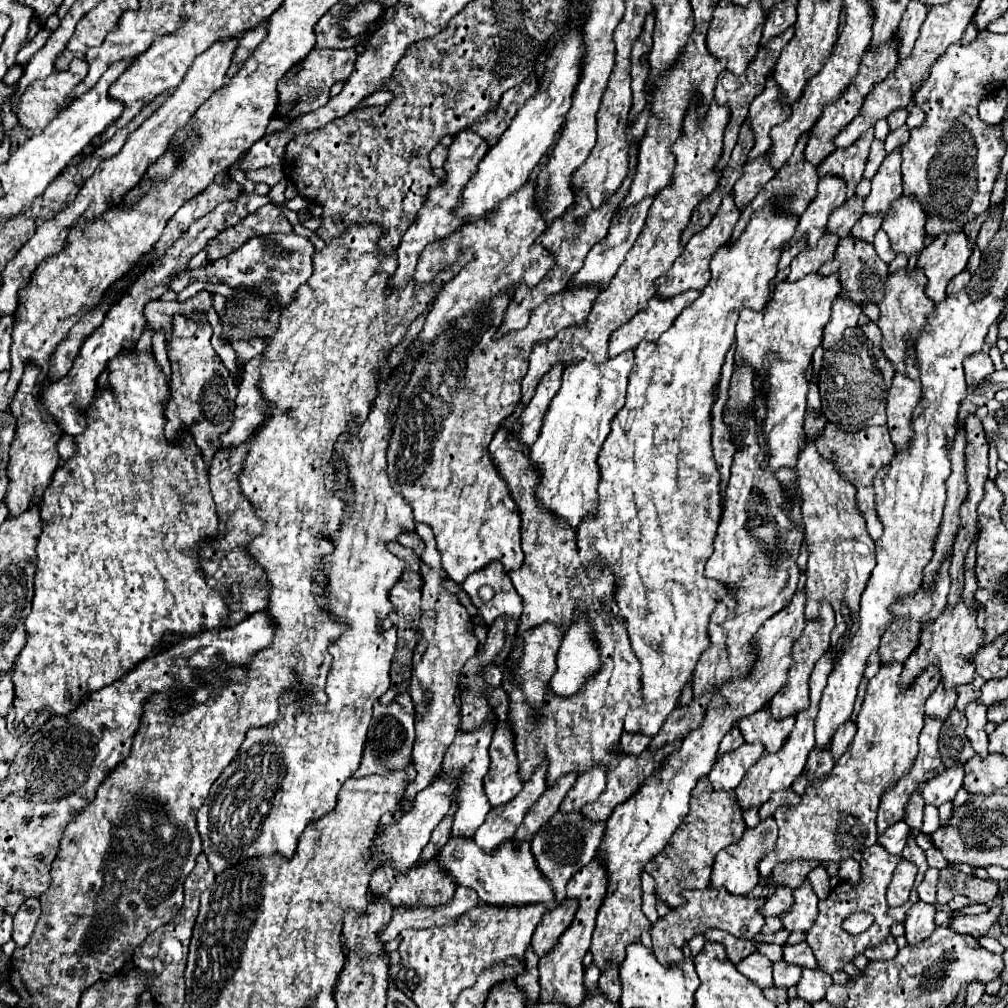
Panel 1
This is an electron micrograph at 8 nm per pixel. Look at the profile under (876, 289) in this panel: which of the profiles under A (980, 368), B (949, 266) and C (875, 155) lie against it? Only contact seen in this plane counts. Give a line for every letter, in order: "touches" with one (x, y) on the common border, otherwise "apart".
A: apart
B: apart
C: apart

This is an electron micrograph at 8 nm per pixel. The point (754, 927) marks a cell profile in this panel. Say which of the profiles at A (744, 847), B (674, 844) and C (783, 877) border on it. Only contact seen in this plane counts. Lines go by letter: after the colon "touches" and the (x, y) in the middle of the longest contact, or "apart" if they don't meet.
A: touches (727, 890)
B: touches (687, 889)
C: apart

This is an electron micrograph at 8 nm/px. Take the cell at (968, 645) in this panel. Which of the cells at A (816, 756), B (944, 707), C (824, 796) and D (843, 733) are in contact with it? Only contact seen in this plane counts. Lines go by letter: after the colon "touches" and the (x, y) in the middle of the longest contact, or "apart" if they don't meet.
A: apart
B: touches (947, 686)
C: touches (919, 675)
D: apart

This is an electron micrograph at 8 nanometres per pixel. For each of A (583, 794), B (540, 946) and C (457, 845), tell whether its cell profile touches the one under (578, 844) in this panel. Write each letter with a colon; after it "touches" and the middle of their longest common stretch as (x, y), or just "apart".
A: touches (569, 811)
B: touches (561, 903)
C: touches (541, 873)

